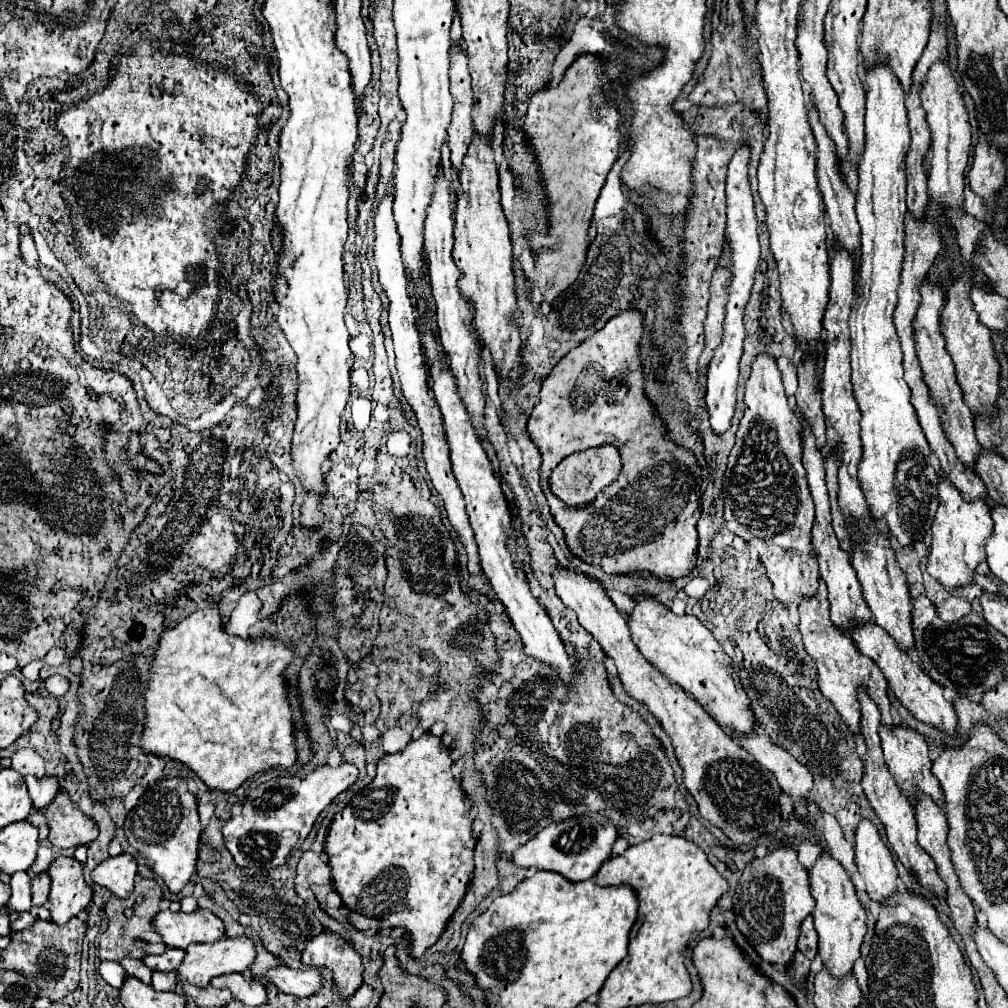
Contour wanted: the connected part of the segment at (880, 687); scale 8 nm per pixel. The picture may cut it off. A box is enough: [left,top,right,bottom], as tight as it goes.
[799,581,895,735]

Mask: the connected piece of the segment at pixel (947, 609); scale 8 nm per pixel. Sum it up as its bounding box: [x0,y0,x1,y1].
[937,597,971,621]

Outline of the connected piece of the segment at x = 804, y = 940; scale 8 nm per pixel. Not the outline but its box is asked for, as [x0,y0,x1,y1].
[797,915,817,959]

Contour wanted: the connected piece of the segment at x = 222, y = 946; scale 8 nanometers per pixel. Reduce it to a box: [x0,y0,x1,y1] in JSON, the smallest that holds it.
[175,937,255,987]

